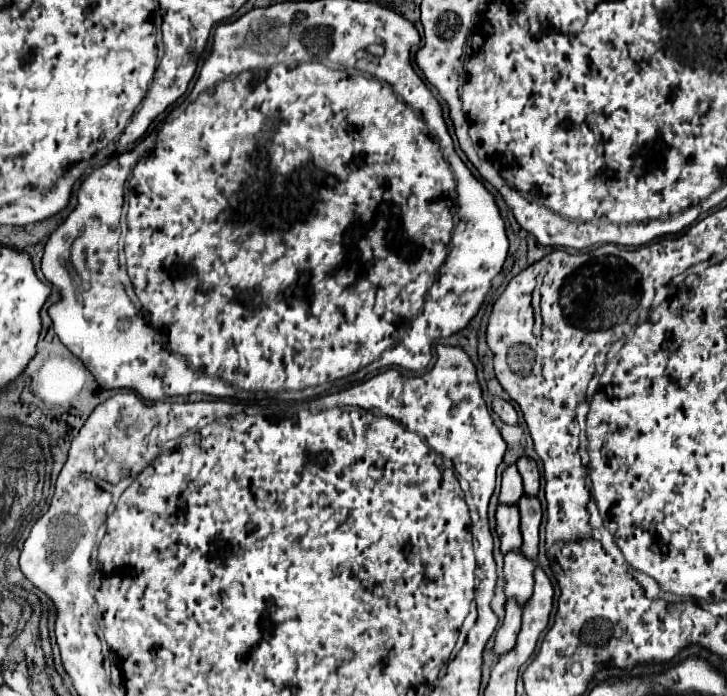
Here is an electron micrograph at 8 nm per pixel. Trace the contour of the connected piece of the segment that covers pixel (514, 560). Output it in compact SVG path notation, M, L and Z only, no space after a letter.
M509 551L505 555L505 593L507 597L517 597L521 605L525 605L525 601L531 597L533 591L533 573L535 567L539 567L537 559L527 559L523 555L523 551Z

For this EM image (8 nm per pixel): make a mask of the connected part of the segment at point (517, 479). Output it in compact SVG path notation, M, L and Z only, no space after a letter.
M507 465L507 469L503 471L499 501L505 503L505 505L513 505L513 503L519 501L521 495L523 495L523 481L521 481L521 475L519 475L519 471L517 471L515 465Z

